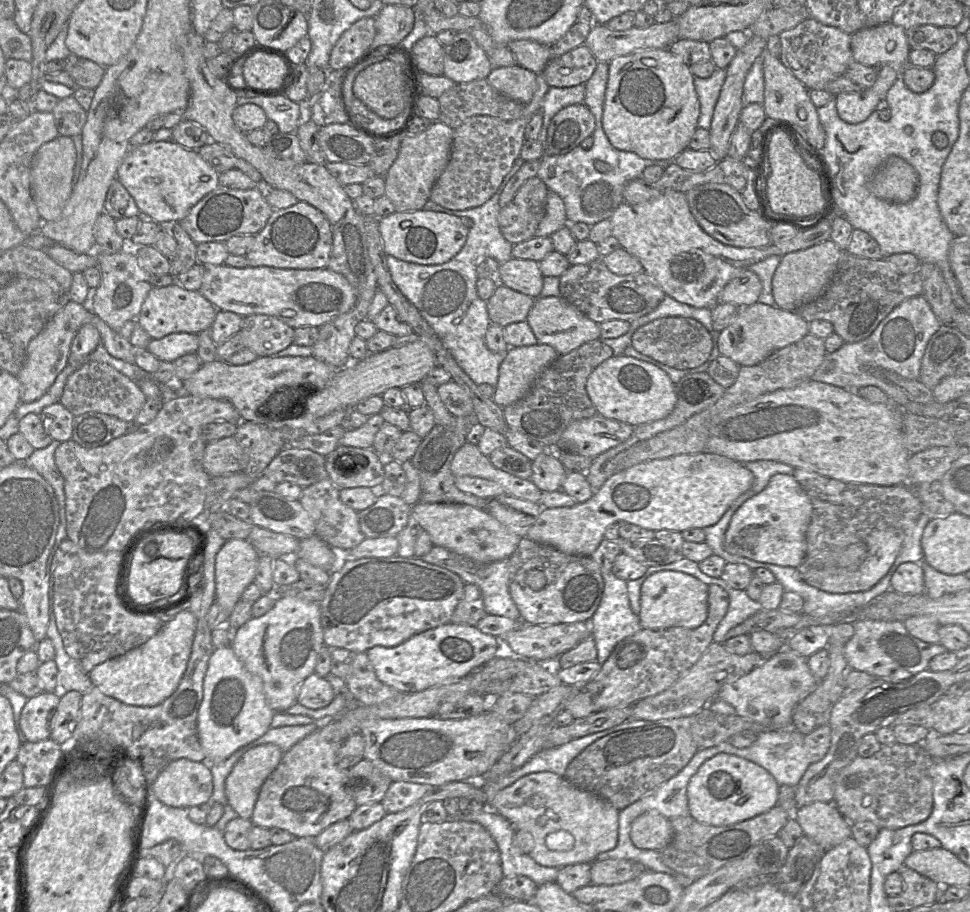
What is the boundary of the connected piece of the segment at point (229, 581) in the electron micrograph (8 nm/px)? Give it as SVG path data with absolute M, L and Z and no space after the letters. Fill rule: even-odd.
M247 540L225 542L216 556L215 601L231 615L245 588L255 580L260 553Z

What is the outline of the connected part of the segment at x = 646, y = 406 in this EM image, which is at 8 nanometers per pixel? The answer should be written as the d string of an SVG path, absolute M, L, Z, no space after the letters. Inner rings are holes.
M613 355L602 362L586 382L588 396L598 414L634 427L667 417L677 403L674 387L667 373L659 367L625 355Z

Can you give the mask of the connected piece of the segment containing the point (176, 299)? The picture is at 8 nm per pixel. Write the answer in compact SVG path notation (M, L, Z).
M177 282L166 287L152 287L148 292L137 322L152 339L160 339L172 333L199 334L211 329L219 310L199 291L189 291Z

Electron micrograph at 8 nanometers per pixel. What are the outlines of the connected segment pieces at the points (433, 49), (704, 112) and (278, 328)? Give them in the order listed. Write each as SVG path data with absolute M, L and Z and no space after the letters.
M429 33L417 41L413 48L408 50L408 54L413 65L421 72L444 75L444 47L435 34Z
M716 68L708 78L694 77L694 87L700 102L698 127L710 130L714 109L726 78L726 69Z
M253 314L243 318L240 333L245 348L252 350L258 357L272 356L293 344L294 329L274 316Z

